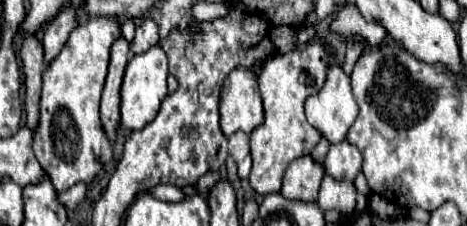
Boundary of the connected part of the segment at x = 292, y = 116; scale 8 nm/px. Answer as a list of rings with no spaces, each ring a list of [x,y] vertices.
[[[311,41],[305,49],[295,49],[281,57],[271,57],[265,63],[259,75],[265,123],[251,133],[253,169],[249,175],[249,183],[259,195],[277,193],[281,189],[281,179],[287,165],[297,157],[309,155],[313,147],[319,143],[321,135],[317,133],[315,127],[307,123],[303,105],[309,95],[317,93],[323,87],[325,75],[327,75],[327,51],[317,41]]]

